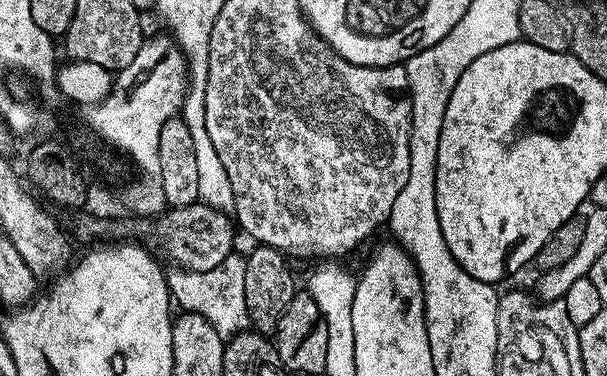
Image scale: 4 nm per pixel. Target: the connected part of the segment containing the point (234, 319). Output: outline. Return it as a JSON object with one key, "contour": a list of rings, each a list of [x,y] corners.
{"contour":[[[234,254],[223,258],[223,262],[215,266],[215,270],[203,270],[202,272],[173,270],[168,273],[167,279],[172,303],[176,307],[178,304],[181,312],[194,312],[207,318],[207,322],[215,326],[215,330],[222,338],[238,336],[250,327],[247,294],[243,294],[243,285],[247,279],[244,255]]]}

